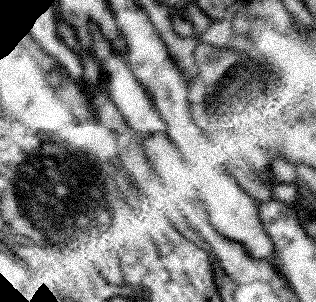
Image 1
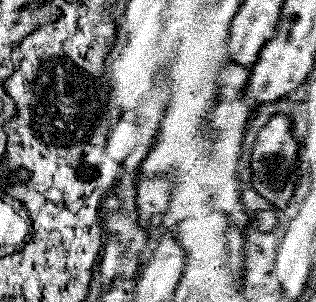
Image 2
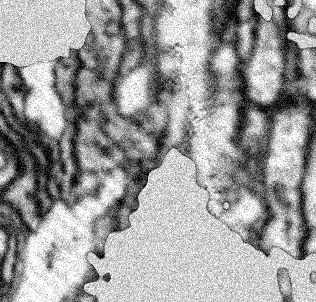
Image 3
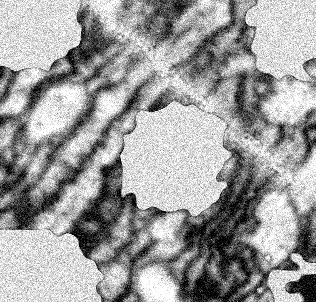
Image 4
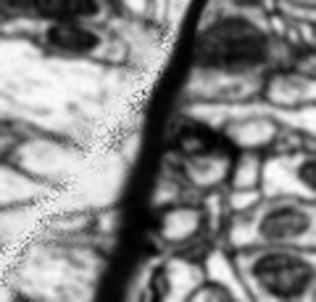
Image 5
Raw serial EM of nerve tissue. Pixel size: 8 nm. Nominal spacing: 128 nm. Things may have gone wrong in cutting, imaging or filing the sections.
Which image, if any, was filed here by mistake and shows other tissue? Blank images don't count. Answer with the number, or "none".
5

